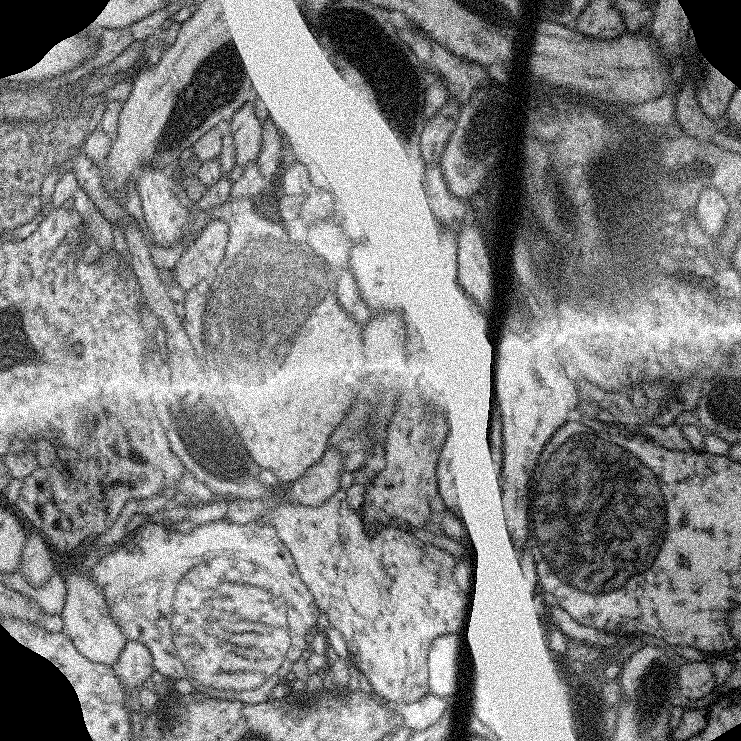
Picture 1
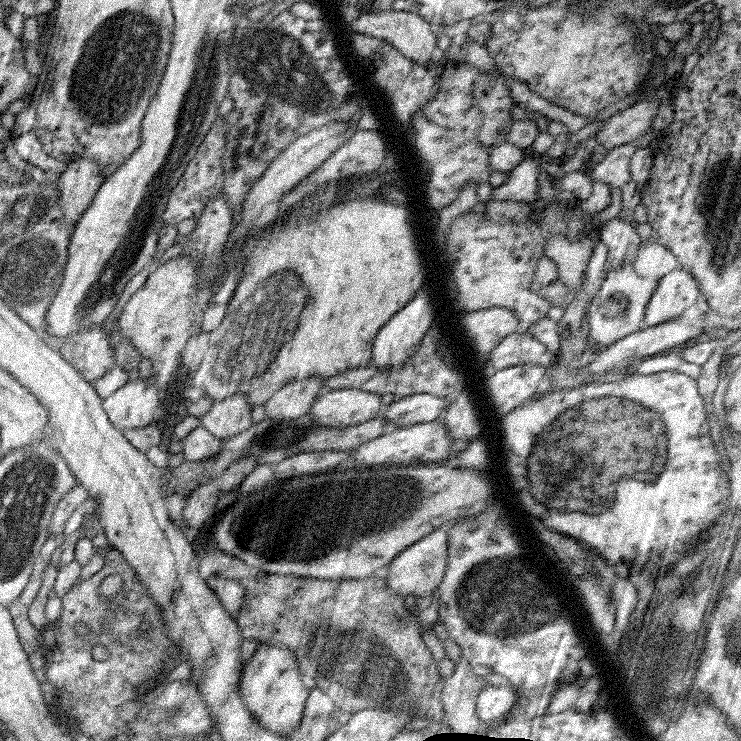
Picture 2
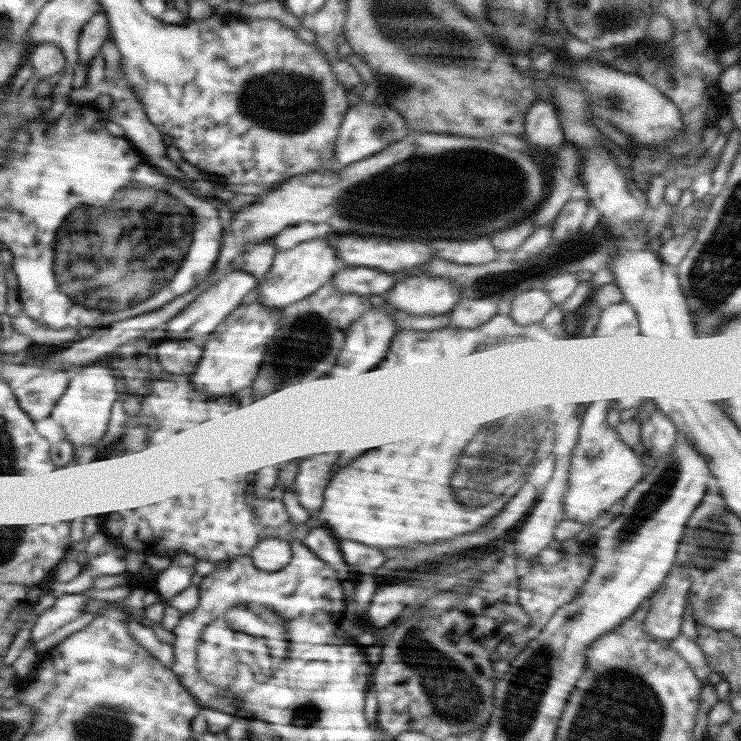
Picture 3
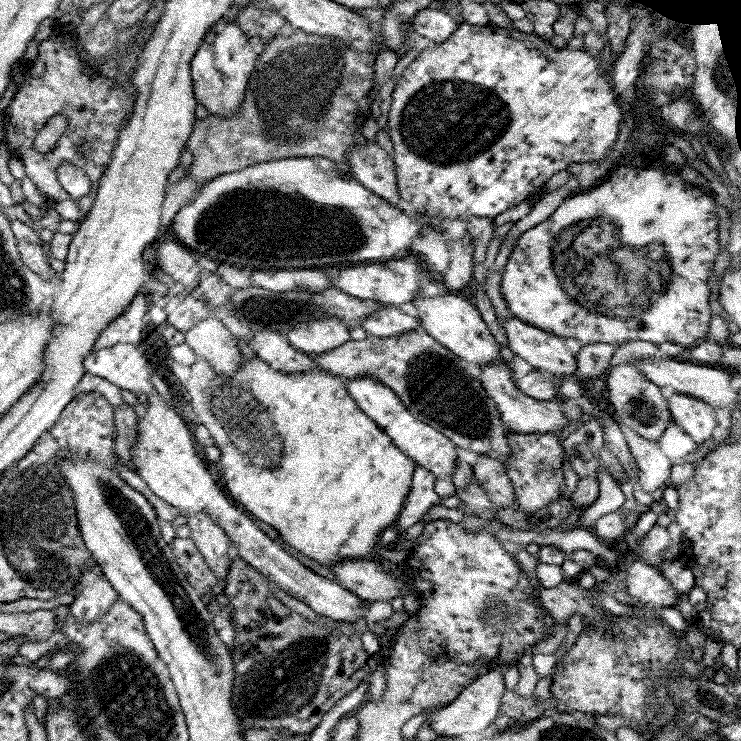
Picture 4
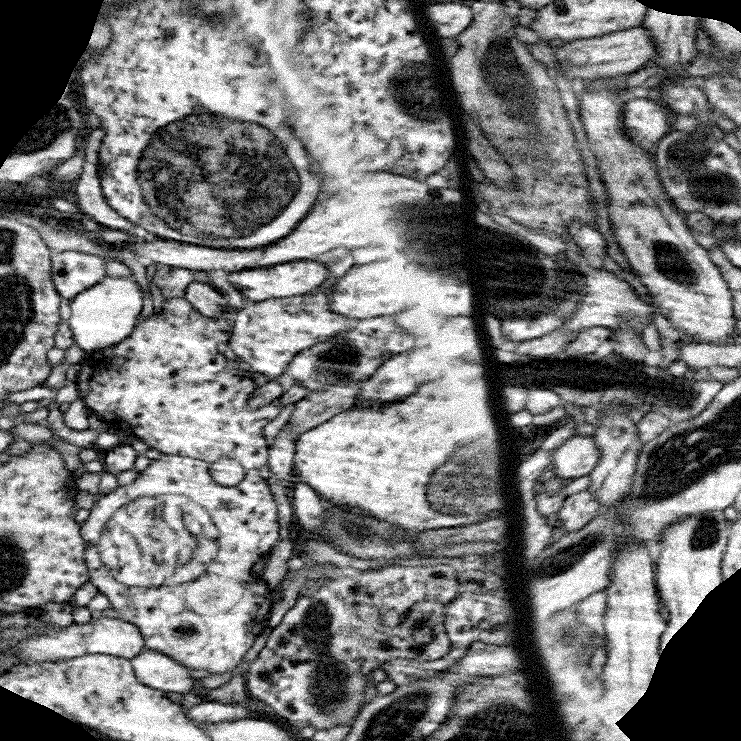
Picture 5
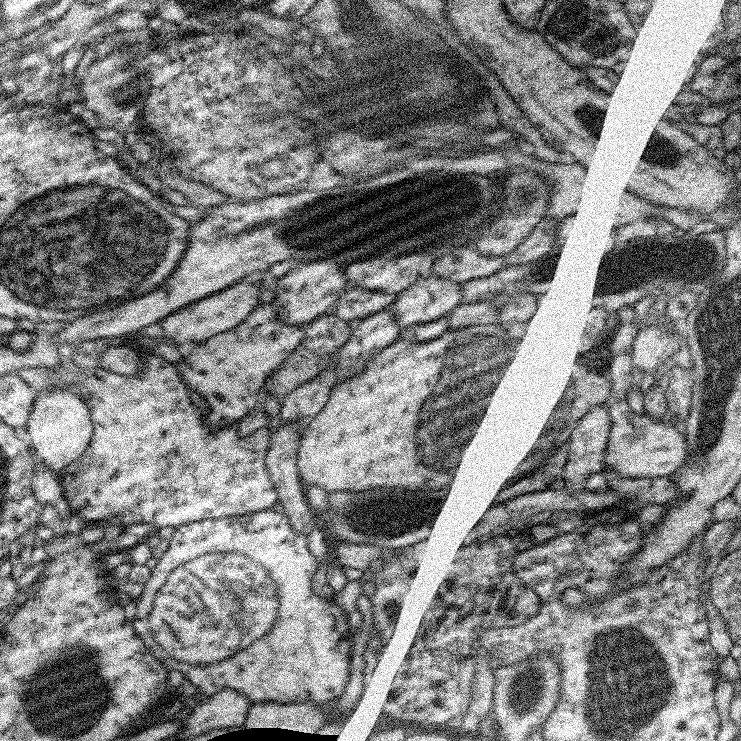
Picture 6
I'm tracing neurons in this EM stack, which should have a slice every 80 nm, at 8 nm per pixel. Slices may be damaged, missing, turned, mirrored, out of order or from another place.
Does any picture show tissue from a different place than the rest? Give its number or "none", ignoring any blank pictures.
none

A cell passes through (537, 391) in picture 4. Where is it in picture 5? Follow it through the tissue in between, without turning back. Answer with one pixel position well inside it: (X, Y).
(208, 300)

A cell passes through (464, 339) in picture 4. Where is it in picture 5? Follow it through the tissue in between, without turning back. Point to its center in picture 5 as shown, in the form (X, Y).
(383, 289)

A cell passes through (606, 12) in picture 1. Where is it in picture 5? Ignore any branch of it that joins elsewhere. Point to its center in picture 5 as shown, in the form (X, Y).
(644, 119)

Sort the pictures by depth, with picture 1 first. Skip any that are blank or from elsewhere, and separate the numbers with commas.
1, 6, 5, 3, 2, 4

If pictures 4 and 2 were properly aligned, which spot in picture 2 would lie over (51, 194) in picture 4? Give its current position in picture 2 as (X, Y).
(81, 580)

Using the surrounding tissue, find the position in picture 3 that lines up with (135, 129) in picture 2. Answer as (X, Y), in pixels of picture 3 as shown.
(601, 665)

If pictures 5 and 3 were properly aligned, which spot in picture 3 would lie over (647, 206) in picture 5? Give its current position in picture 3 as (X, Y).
(569, 58)

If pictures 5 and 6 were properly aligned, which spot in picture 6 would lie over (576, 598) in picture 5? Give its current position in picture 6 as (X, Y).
(731, 486)

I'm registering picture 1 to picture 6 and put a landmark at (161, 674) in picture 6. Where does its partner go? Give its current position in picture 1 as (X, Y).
(199, 699)

